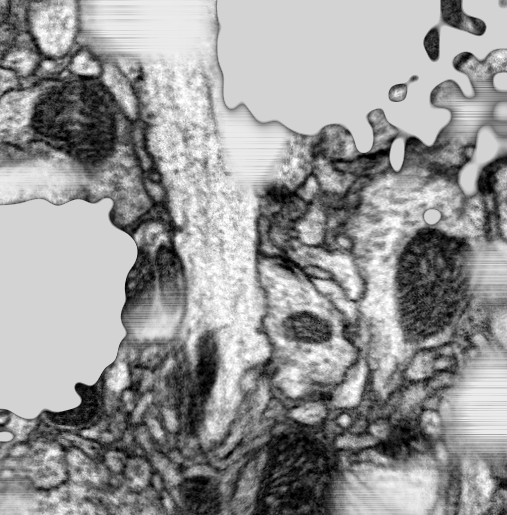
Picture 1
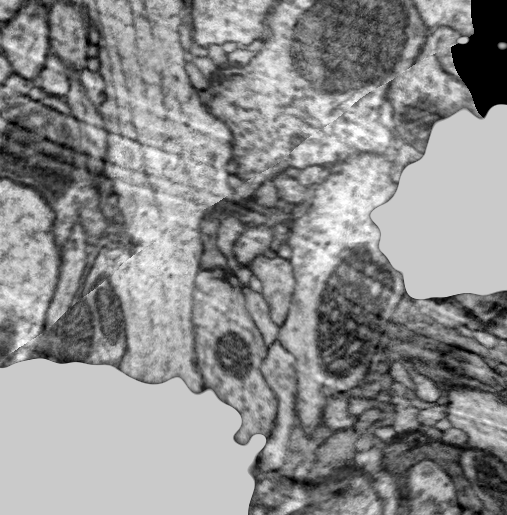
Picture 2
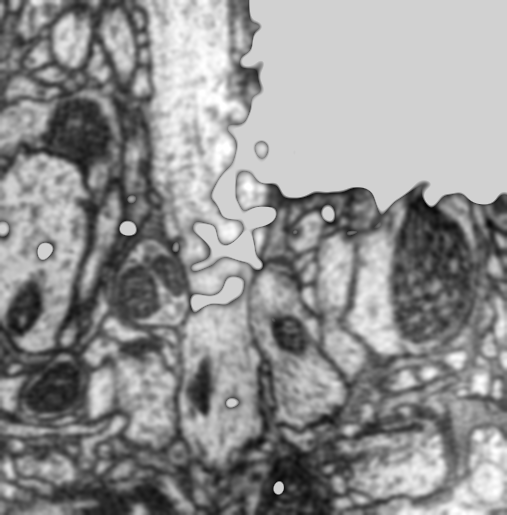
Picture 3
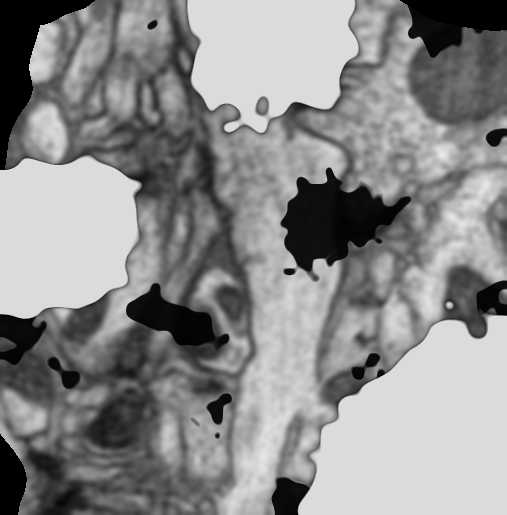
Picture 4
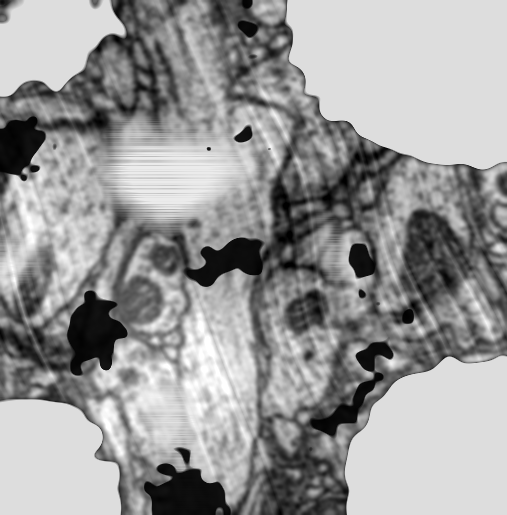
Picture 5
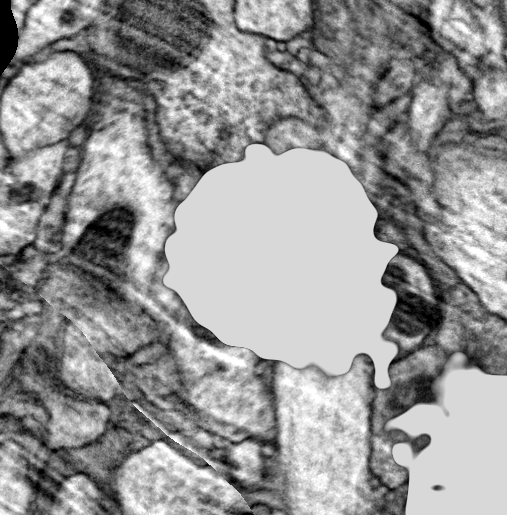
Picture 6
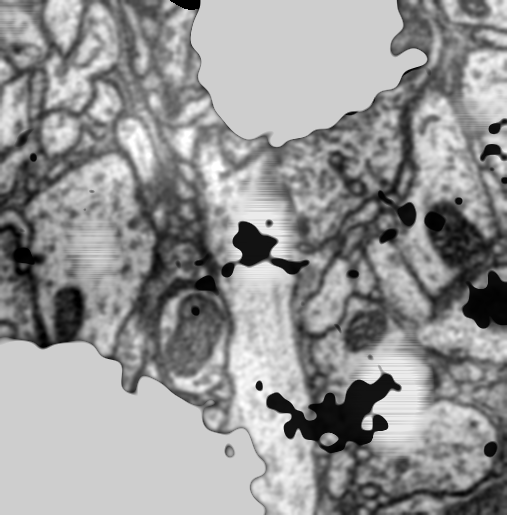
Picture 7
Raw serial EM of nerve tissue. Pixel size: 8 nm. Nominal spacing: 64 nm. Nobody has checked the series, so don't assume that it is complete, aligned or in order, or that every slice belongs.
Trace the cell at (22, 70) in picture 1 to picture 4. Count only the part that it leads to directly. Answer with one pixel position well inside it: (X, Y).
(94, 105)

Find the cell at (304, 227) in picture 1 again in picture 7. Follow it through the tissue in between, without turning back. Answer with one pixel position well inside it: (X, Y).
(326, 308)

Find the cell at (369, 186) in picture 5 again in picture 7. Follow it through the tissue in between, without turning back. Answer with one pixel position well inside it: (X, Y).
(385, 223)

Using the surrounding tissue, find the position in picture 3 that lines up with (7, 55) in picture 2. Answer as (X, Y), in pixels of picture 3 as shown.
(52, 44)

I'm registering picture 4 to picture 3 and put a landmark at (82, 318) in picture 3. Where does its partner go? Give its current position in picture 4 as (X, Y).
(145, 342)

